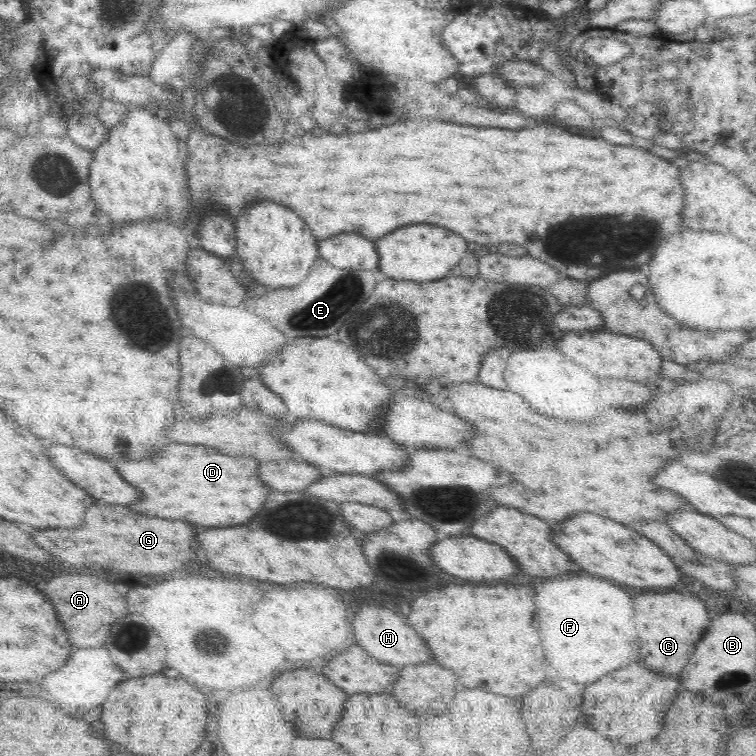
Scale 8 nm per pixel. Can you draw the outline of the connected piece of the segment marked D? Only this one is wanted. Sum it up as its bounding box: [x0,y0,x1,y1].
[110,443,272,528]

